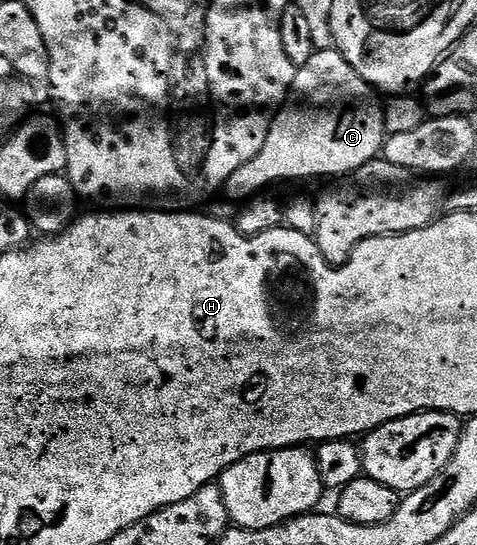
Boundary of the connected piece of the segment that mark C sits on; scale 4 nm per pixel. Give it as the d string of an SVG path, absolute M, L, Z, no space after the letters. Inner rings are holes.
M315 50L308 64L297 67L292 87L295 95L306 98L306 106L290 106L286 104L274 115L270 123L268 140L264 140L264 148L248 164L236 168L232 176L228 176L224 187L229 201L234 204L245 204L257 198L269 188L273 182L294 182L297 178L334 178L337 174L350 176L362 169L364 164L375 161L381 155L382 146L387 140L386 112L383 103L378 103L379 95L373 86L352 68L338 51Z

